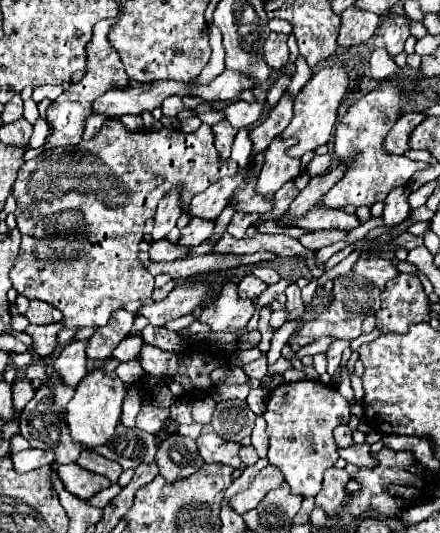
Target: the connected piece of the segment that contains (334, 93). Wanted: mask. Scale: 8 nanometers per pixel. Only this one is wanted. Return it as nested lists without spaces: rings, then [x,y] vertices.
[[[332,66],[318,70],[310,82],[298,92],[294,100],[294,118],[288,128],[280,134],[282,138],[298,138],[298,144],[288,150],[290,156],[302,158],[302,154],[316,150],[322,144],[328,144],[332,128],[336,124],[336,110],[348,90],[348,72],[342,66]]]

